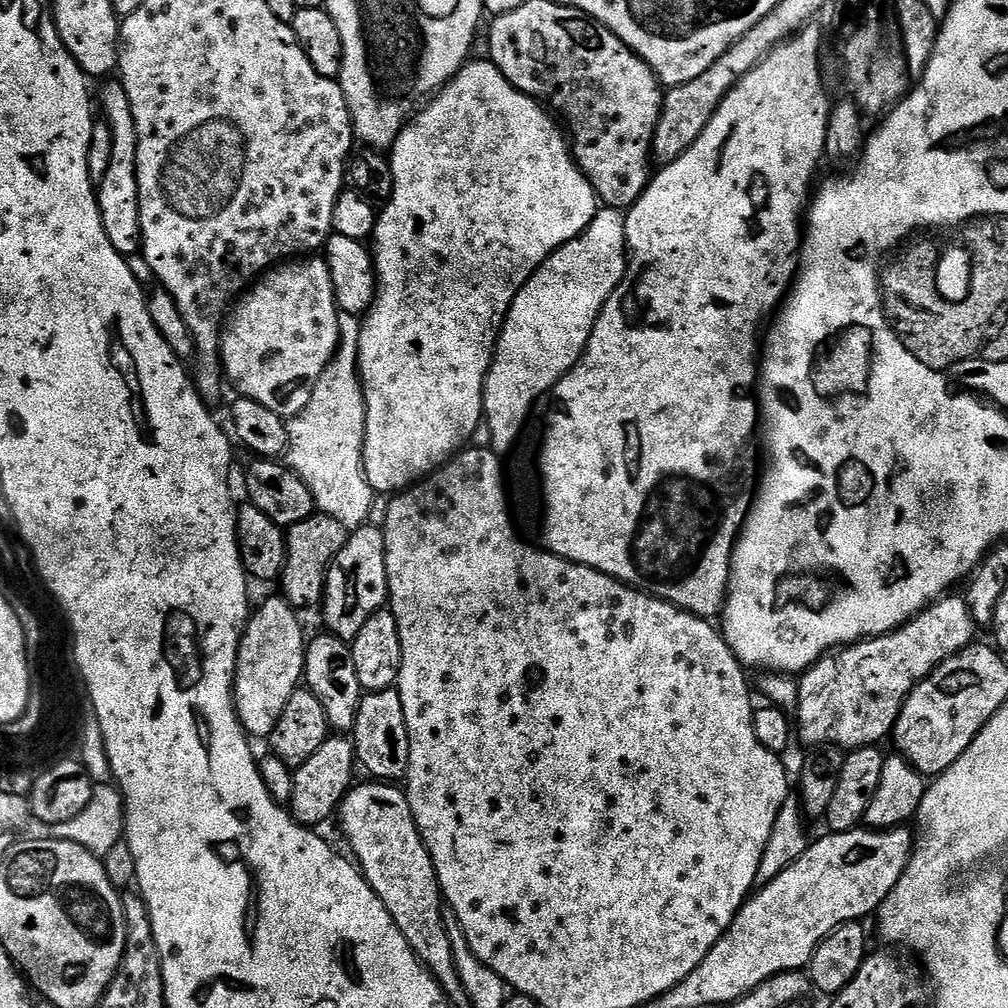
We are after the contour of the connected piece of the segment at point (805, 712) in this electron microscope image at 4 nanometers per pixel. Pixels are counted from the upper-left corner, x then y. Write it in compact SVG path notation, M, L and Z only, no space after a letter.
M945 595L931 608L924 609L913 620L908 620L901 628L896 628L885 636L870 636L867 640L858 640L855 644L829 652L803 673L799 677L800 693L794 713L799 743L801 740L807 746L835 744L838 748L851 750L879 745L879 740L887 741L913 686L922 683L943 660L949 660L977 639L975 636L978 625L970 614L967 599L963 595L956 595Z

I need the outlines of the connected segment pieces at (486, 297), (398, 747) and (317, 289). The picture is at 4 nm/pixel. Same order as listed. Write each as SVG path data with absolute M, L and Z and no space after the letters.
M487 59L476 60L464 65L458 75L453 80L445 84L435 96L431 97L417 111L416 115L408 121L408 124L398 134L398 138L390 149L390 163L392 165L392 197L389 198L387 204L379 209L376 217L376 231L374 233L374 241L376 240L376 248L374 244L374 259L376 261L376 300L368 309L363 317L360 325L360 384L364 387L364 397L366 398L366 434L364 435L364 473L370 482L373 493L388 492L387 494L399 494L415 485L417 482L429 477L433 472L444 467L457 452L461 451L471 441L474 430L478 430L478 426L485 419L484 415L484 383L488 377L488 371L492 365L492 355L496 352L496 340L500 336L500 330L504 327L504 320L508 317L510 306L514 302L514 298L522 290L522 286L526 286L526 282L533 274L544 265L551 256L566 242L570 242L574 238L578 238L578 234L582 234L590 226L590 222L596 216L598 211L598 197L596 191L592 189L592 183L588 181L582 174L582 170L572 159L572 150L570 140L562 131L561 125L554 119L553 113L549 111L545 105L539 100L532 99L525 92L518 91L515 86L502 73L496 69L495 64Z
M395 687L381 692L364 692L358 706L358 718L350 733L352 745L356 747L356 759L359 767L369 772L369 777L380 782L396 782L396 779L407 777L410 762L410 734L406 730L406 710L402 710L402 698Z
M316 258L284 262L263 273L239 297L222 332L222 367L231 387L233 384L240 396L262 402L266 410L274 410L274 414L282 418L291 418L306 410L314 394L314 386L318 378L322 378L322 370L326 370L336 354L336 347L340 345L340 312L336 307L328 261L324 258L312 259Z

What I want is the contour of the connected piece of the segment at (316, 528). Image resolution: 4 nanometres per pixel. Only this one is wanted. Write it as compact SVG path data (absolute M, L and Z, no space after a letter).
M313 514L309 520L303 520L287 529L284 570L282 573L282 595L293 608L303 610L312 608L324 599L324 580L328 577L328 568L338 554L346 539L346 529L332 516Z

